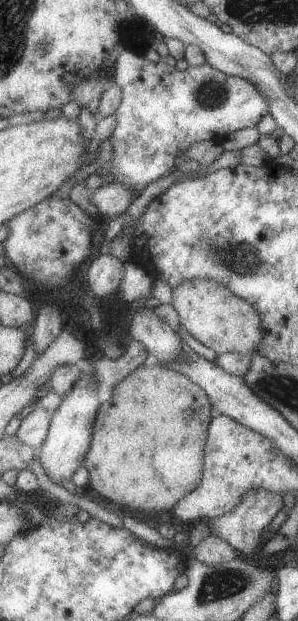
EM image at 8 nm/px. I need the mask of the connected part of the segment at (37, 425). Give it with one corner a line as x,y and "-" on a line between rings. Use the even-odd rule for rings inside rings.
41,405
30,417
26,417
22,421
22,427
16,436
23,443
39,449
50,435
54,415
56,415
56,411
46,409

